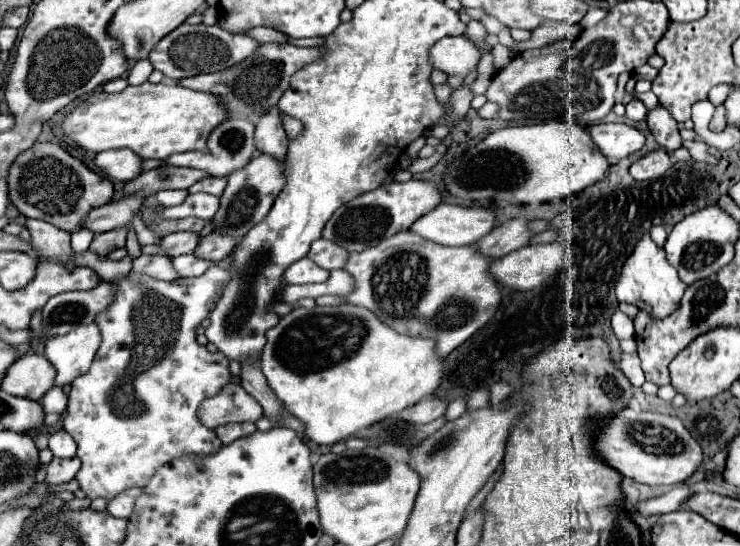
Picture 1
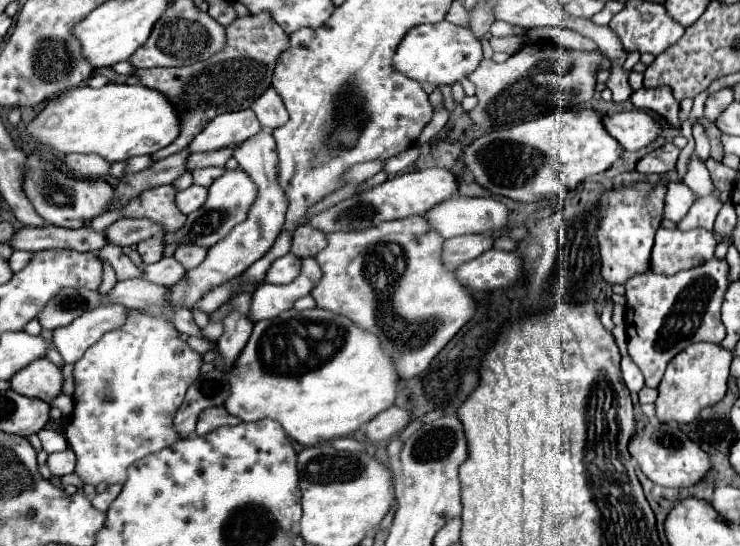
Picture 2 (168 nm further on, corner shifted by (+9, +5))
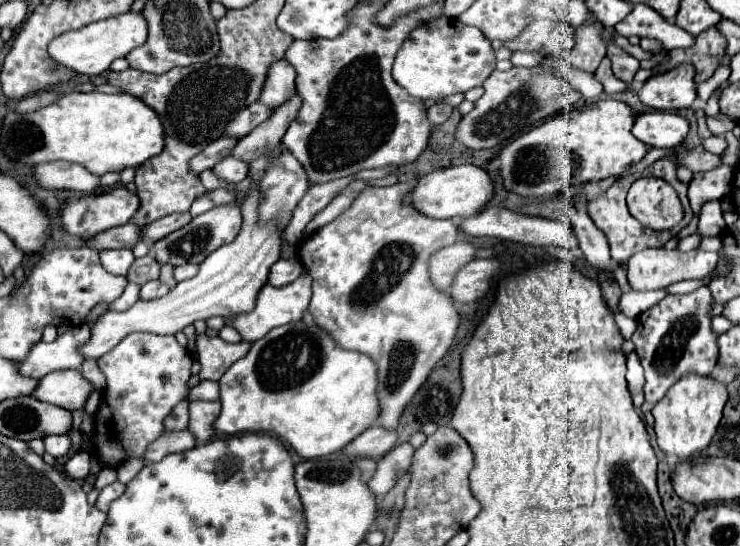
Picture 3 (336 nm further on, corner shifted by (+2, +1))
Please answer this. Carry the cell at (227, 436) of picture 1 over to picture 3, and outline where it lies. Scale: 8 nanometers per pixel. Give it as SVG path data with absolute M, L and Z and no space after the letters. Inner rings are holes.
M197 401L189 405L189 429L195 433L199 443L207 443L215 437L215 427L213 421L219 417L221 411L221 403L213 401L213 403L205 403L205 401Z

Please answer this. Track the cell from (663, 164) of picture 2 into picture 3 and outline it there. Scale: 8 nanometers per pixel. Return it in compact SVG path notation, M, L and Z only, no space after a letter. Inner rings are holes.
M697 145L697 147L689 149L685 155L675 157L675 165L677 167L685 165L689 171L699 173L699 171L709 171L709 169L721 165L721 161L719 161L719 155L713 155L713 153L705 151L701 145Z

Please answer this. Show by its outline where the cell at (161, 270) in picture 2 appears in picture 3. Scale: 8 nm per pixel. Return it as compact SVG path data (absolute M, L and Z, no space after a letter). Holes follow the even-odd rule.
M155 279L155 281L149 281L141 287L141 299L157 299L157 297L167 295L169 291L171 291L171 287L167 287L159 279Z

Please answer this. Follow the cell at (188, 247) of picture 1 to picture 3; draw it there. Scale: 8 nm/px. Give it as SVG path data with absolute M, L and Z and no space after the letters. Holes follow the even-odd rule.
M145 255L141 259L135 259L135 263L127 275L129 281L135 281L139 285L143 285L151 279L157 279L157 277L159 277L159 263L153 255Z

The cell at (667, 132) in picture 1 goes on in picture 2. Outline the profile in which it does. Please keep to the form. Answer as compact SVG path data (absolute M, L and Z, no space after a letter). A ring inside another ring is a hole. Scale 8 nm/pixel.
M640 87L638 91L634 91L630 95L630 101L644 111L652 111L658 113L660 117L664 117L666 121L670 121L672 125L680 127L680 119L678 119L678 111L680 111L680 103L674 99L670 87Z

